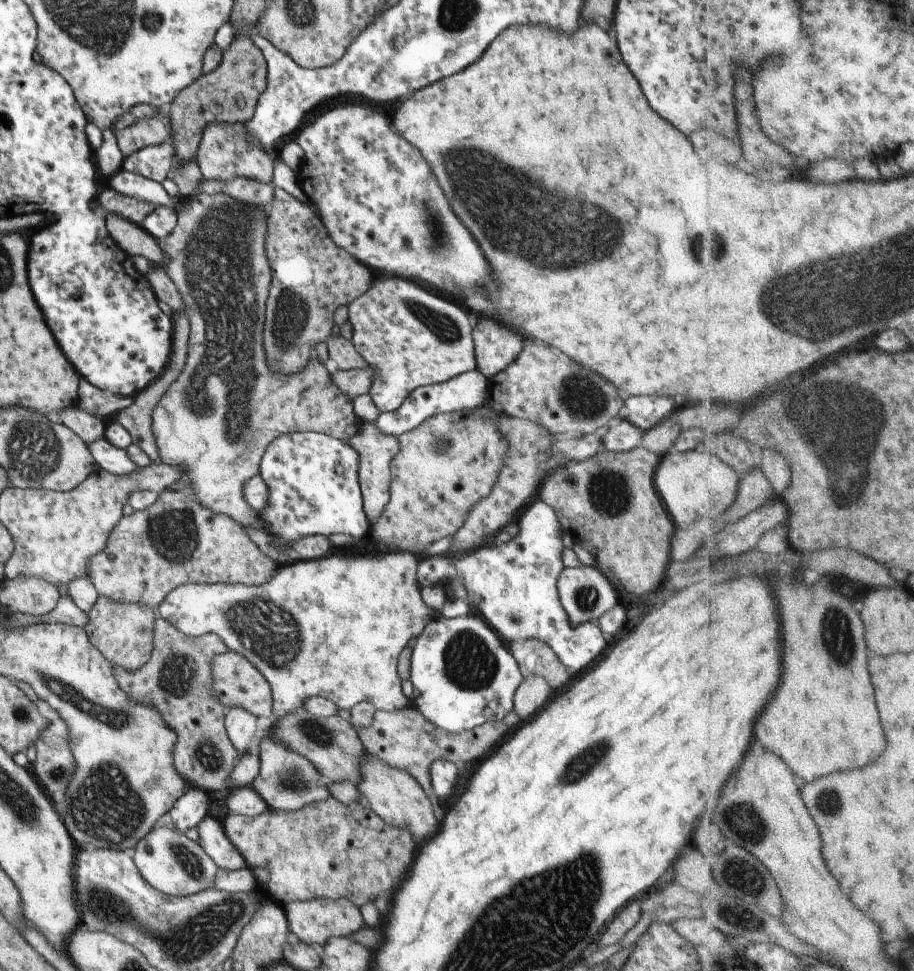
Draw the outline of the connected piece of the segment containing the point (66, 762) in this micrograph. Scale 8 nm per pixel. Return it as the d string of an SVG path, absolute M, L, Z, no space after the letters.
M56 718L48 722L48 728L40 732L37 758L33 762L34 774L46 786L50 794L64 794L72 770L76 770L76 760L68 742L68 726L64 720Z

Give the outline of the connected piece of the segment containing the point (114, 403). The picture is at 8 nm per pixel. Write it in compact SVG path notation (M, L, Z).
M81 378L76 403L84 410L84 414L88 412L96 420L98 418L102 420L116 412L116 410L120 411L128 408L134 400L134 397L117 397L115 394L106 393L105 390L97 389L85 378Z

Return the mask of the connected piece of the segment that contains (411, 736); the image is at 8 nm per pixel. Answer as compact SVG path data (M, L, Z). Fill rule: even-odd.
M422 715L420 716L422 720L406 720L404 716L398 716L398 718L400 720L376 720L374 718L372 726L358 730L358 736L364 748L372 752L376 758L380 758L380 762L408 772L424 790L431 786L430 766L435 760L446 760L452 764L478 762L494 751L494 746L504 736L508 736L509 729L503 721L488 721L474 730L450 734L428 722Z

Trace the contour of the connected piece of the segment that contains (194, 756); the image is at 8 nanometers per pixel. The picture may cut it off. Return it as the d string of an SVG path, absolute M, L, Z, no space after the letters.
M156 610L153 651L148 662L138 670L113 667L114 678L128 698L132 698L132 702L148 702L148 706L154 706L166 726L176 734L176 772L188 786L202 788L208 793L225 788L225 782L240 756L225 729L226 708L212 692L212 660L216 654L224 654L228 649L216 634L196 638L186 636Z

